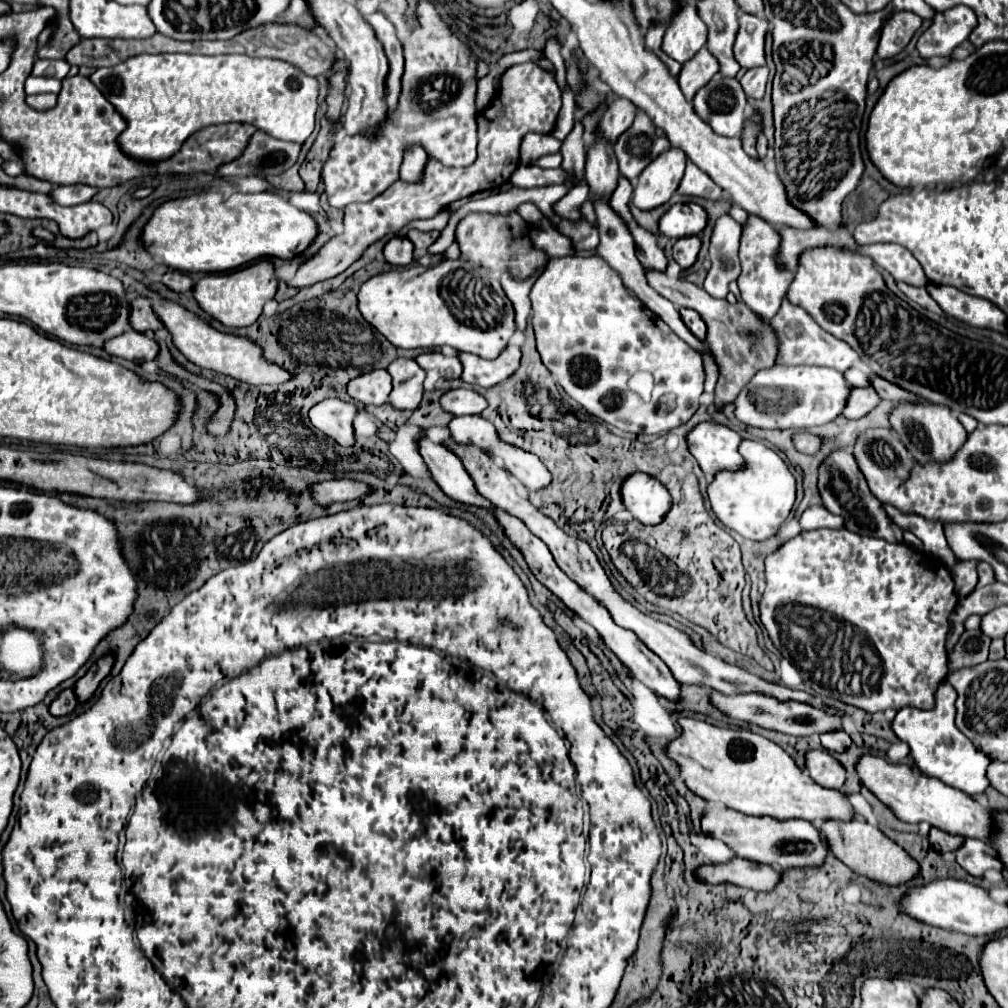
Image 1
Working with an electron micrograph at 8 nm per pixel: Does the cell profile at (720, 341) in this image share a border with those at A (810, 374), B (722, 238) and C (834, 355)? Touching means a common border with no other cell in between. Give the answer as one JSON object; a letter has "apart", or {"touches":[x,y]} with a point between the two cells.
{"A":{"touches":[752,377]},"B":{"touches":[712,295]},"C":{"touches":[777,337]}}

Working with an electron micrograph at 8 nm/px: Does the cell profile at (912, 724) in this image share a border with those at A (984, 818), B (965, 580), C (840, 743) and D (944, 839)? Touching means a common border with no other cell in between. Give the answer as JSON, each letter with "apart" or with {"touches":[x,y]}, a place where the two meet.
{"A":{"touches":[947,783]},"B":"apart","C":"apart","D":"apart"}

